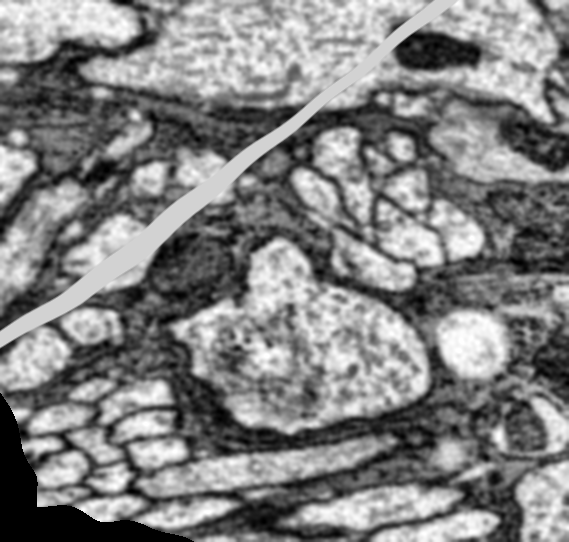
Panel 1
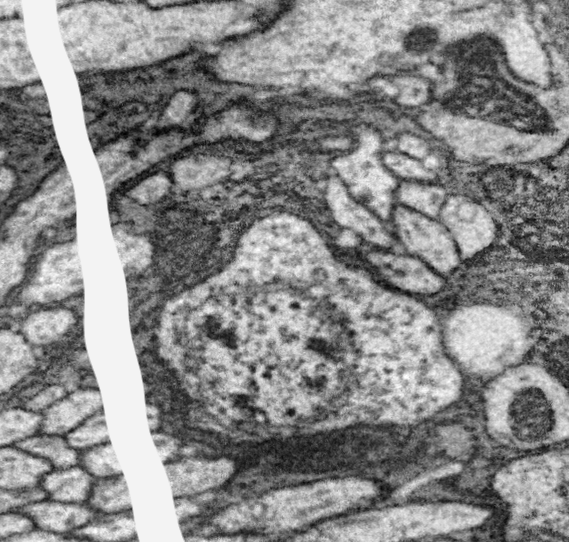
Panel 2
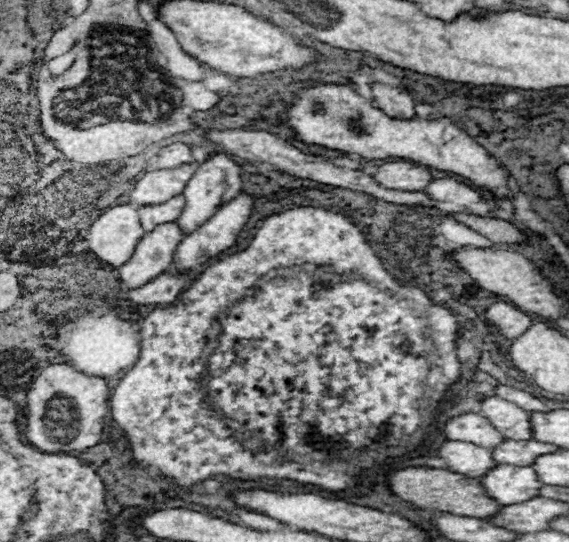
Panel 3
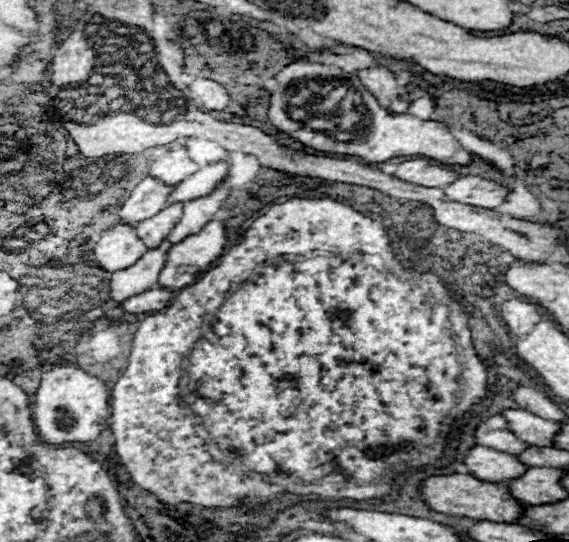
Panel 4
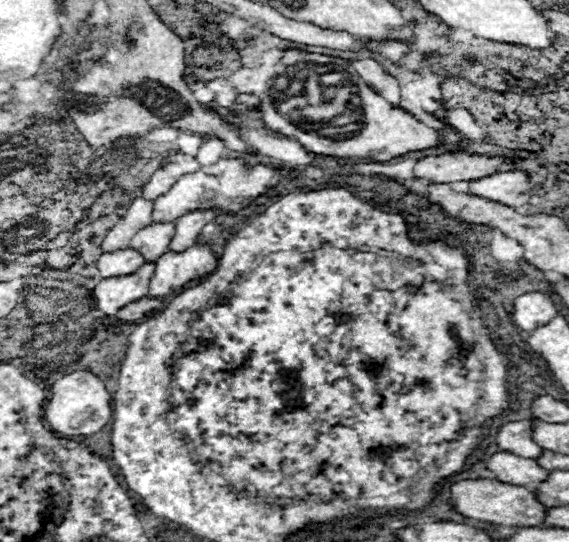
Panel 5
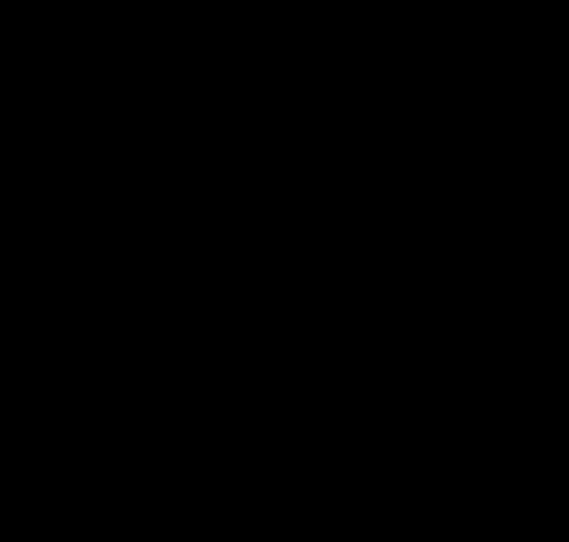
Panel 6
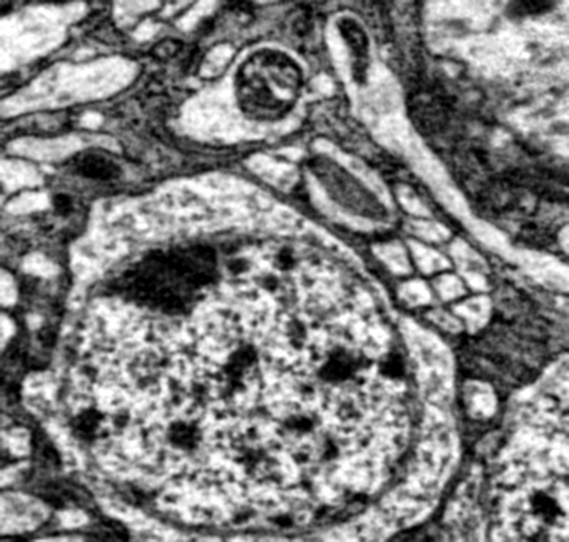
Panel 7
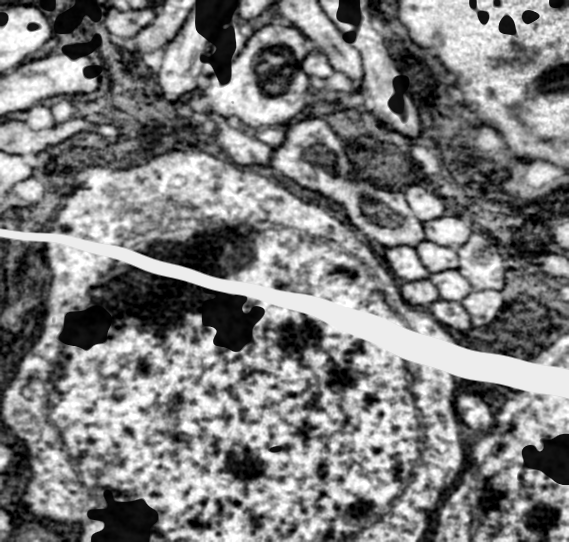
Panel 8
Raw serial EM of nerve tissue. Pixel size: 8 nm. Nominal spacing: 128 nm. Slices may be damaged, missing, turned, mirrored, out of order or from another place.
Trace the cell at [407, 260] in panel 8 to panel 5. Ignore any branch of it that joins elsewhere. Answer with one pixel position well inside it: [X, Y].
[187, 228]

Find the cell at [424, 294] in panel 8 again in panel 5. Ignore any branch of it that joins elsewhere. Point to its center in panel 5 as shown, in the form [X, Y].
[173, 270]

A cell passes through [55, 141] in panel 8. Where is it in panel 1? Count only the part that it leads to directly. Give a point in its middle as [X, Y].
[201, 168]

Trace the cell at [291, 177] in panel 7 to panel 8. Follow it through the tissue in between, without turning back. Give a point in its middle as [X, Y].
[246, 150]

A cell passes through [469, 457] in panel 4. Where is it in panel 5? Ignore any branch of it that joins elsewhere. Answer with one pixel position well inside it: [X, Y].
[509, 469]

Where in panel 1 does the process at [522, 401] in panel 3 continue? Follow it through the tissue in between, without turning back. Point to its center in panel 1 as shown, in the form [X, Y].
[97, 388]

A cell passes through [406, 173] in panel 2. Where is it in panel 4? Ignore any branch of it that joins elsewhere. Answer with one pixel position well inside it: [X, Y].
[148, 197]

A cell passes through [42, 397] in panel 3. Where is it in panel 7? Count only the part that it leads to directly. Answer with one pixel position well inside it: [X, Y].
[479, 397]

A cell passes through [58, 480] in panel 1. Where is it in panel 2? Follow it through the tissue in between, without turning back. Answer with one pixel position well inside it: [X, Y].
[9, 468]

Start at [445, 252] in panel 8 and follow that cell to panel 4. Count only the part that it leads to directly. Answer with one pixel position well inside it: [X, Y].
[152, 232]

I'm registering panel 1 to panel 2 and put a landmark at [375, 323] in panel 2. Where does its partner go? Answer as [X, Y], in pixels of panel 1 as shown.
[367, 331]

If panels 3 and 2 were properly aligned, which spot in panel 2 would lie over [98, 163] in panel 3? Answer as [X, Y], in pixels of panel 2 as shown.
[486, 159]

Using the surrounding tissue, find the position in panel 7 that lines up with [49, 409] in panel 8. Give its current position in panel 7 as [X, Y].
[52, 396]

